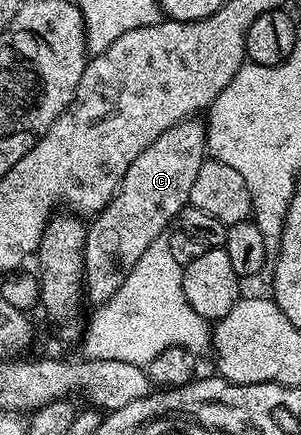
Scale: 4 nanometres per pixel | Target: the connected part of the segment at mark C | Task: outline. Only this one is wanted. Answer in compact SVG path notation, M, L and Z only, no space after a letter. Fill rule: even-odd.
M185 120L174 128L166 128L166 132L130 164L110 204L91 219L84 249L89 303L108 302L124 283L125 274L138 264L142 252L169 229L168 221L179 219L181 210L189 205L188 193L206 154L206 126L203 121L196 121L200 120Z

